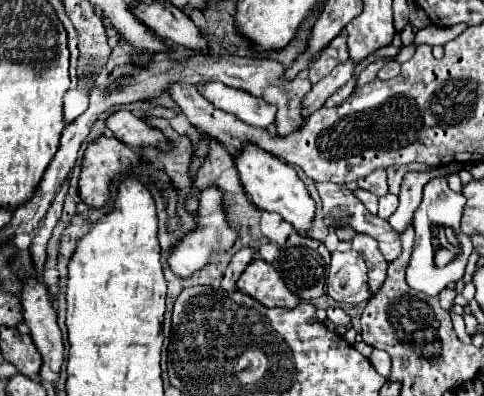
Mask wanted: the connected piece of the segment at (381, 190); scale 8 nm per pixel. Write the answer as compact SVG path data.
M378 169L378 171L372 171L368 177L360 177L360 181L356 181L358 187L382 197L388 193L388 183L386 183L386 171L384 169Z

